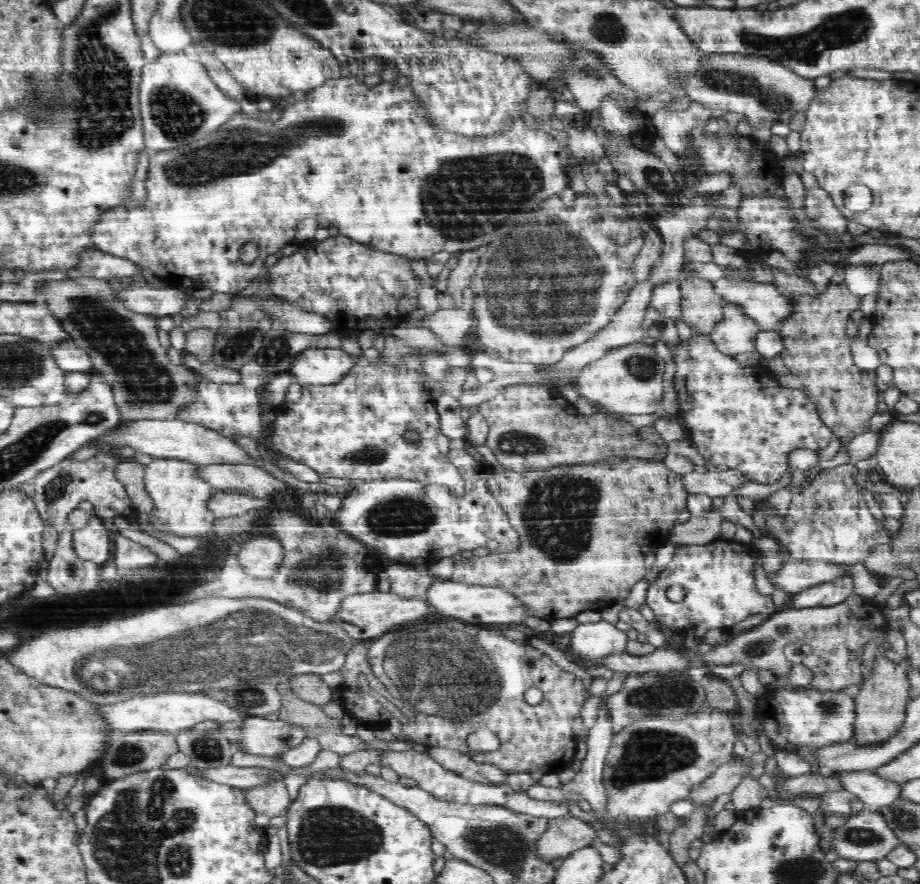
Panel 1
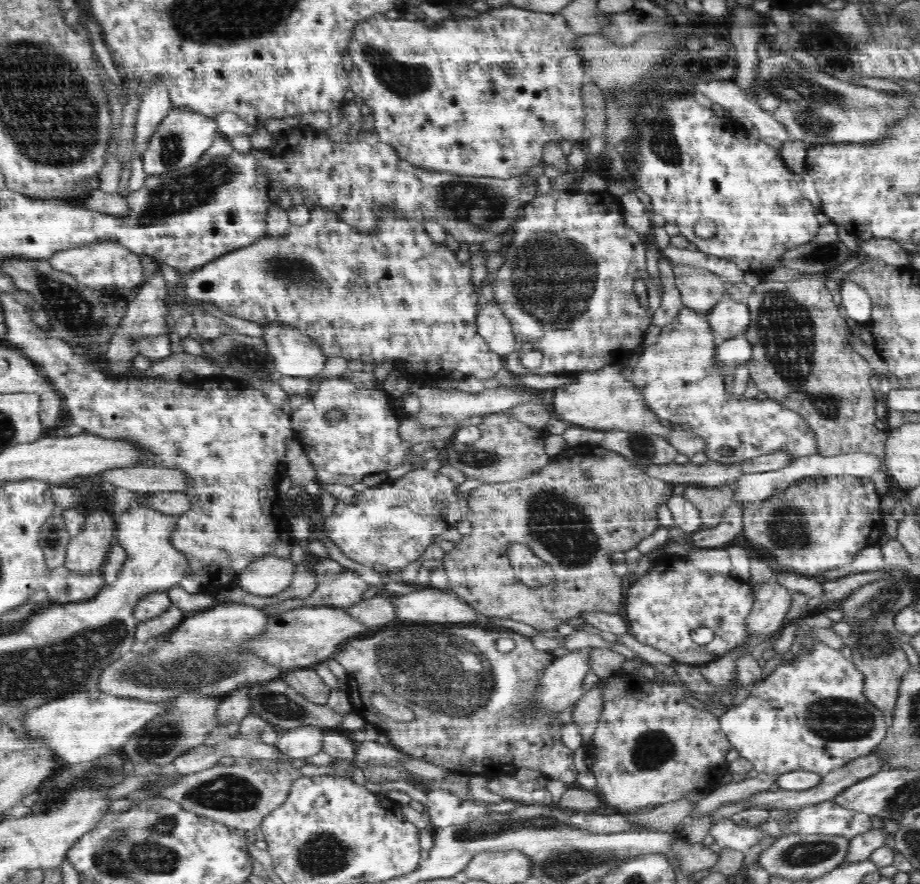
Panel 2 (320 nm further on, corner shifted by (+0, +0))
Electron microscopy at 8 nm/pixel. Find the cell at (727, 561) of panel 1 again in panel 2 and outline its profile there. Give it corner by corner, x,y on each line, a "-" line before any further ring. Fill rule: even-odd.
683,557
654,564
645,575
626,588
624,597
622,613
629,625
629,633
638,642
672,656
677,663
690,666
705,665
740,645
748,634
746,619
754,602
748,582
727,573
702,572
-
694,606
700,608
698,614
692,612
-
699,626
707,626
715,632
713,641
700,646
690,639
690,632

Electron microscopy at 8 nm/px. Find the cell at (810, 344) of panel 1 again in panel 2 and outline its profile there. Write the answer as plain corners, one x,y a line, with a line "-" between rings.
814,276
801,277
797,281
792,280
792,282
761,281
756,288
753,288
752,294
746,301
747,307
750,308
750,326
748,326
744,335
748,342
752,343
753,357
750,361
746,361
744,365
749,373
749,378
752,378
752,382
754,382
754,386
759,393
766,394
766,399
774,400
784,407
789,407
790,410
797,411
805,419
810,430
814,431
818,454
830,457
850,453
868,453
881,457
885,452
887,436
883,431
878,430
875,425
876,420
878,420
874,410
877,401
874,394
875,386
870,386
870,384
874,384
876,378
870,378
872,368
868,366
868,362
864,360
864,357
852,352
852,348
848,346
850,332
848,332
848,326
846,326
847,320
840,317
839,308
834,305
833,298
834,296
831,296
828,288
826,288
826,282

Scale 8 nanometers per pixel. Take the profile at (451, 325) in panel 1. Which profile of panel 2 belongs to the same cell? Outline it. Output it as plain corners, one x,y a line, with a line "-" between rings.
482,301
477,317
478,333
484,337
492,351
499,355
506,355
514,352
514,332
510,320
502,313
501,306
492,301

